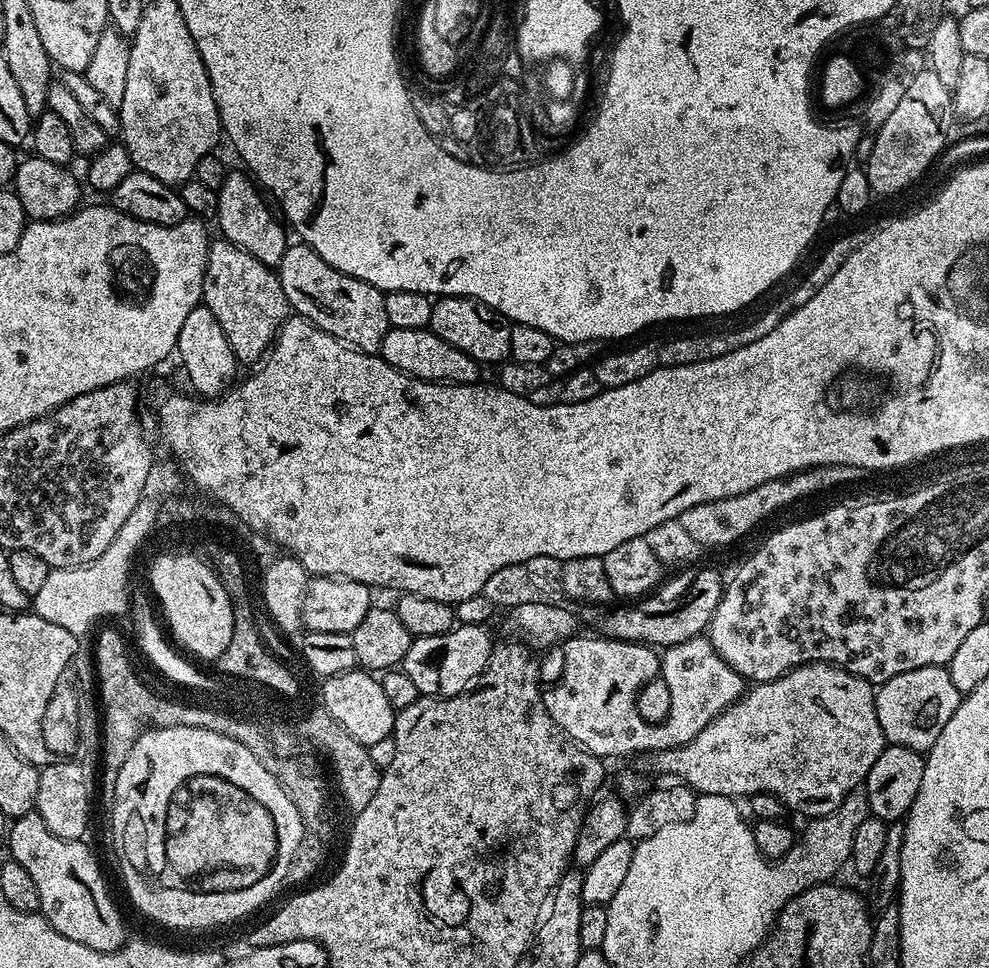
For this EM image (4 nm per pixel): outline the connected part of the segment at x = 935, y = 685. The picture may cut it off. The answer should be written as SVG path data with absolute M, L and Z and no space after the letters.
M947 667L919 668L898 674L875 689L876 713L882 734L888 744L906 746L921 754L938 742L942 726L950 722L950 714L958 710L962 693L950 678Z

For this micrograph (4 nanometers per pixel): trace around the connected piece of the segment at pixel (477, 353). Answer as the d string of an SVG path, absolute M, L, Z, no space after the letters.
M442 296L432 305L430 331L484 366L496 366L509 359L511 329L512 324L500 313L469 296Z

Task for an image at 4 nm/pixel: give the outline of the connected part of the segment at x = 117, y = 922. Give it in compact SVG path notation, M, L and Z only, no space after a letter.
M33 810L11 821L6 848L7 851L12 851L9 852L11 859L16 860L18 866L23 866L29 872L30 878L34 878L34 886L38 886L40 912L48 919L50 926L58 930L58 934L74 942L82 942L82 946L90 946L90 950L113 952L126 942L124 920L104 885L104 876L100 873L100 864L96 861L95 854L84 843L83 839L67 840L58 838L58 834L50 834L50 830L46 830L46 822L42 822L39 814Z

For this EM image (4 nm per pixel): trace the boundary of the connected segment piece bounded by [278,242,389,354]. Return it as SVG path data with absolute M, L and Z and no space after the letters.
M303 242L289 243L278 265L282 290L288 299L288 307L295 315L303 316L335 340L376 354L382 338L388 332L384 293L353 276L334 270L310 245Z

